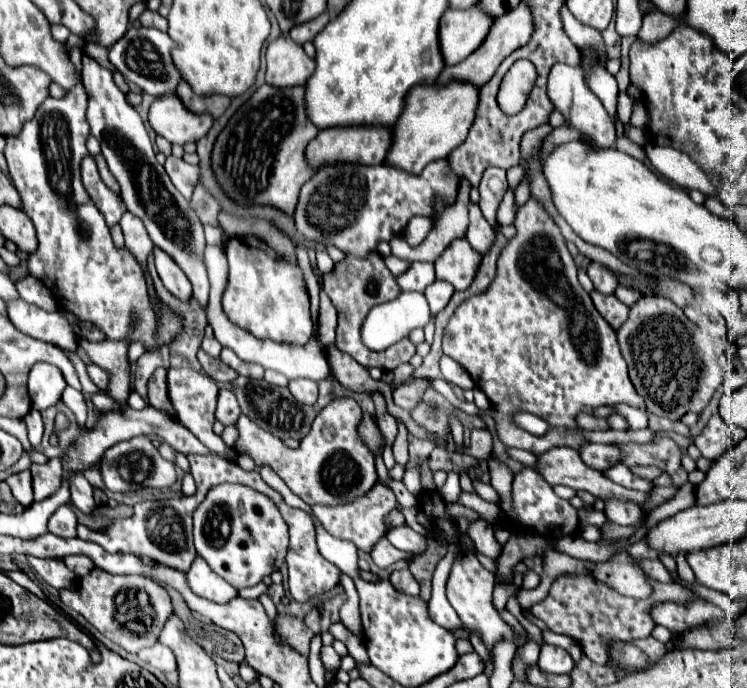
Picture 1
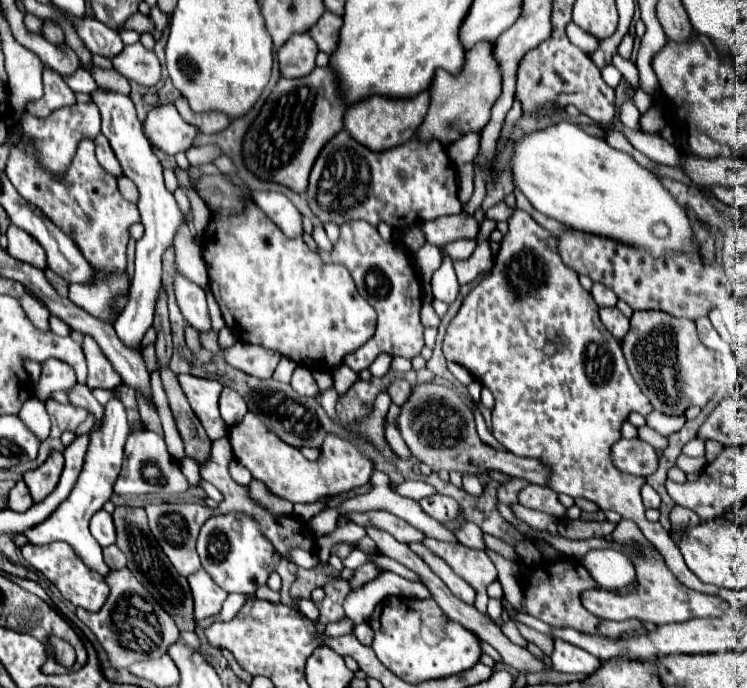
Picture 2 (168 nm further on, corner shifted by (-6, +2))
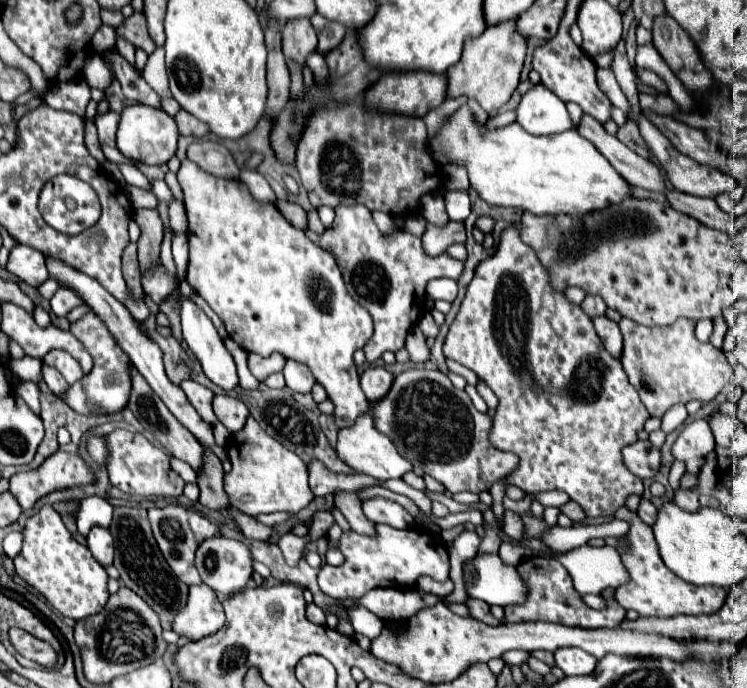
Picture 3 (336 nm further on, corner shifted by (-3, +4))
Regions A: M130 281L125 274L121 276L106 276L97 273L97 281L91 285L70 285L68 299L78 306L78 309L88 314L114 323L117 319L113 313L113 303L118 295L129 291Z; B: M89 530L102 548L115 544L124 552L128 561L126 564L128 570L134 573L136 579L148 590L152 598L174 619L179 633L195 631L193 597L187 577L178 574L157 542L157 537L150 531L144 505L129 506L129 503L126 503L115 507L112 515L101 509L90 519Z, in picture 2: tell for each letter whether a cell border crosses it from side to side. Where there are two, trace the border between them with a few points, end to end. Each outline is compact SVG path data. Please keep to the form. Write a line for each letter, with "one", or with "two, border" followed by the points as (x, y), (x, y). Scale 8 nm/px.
A: one
B: two, border (111, 515), (116, 536), (115, 544)

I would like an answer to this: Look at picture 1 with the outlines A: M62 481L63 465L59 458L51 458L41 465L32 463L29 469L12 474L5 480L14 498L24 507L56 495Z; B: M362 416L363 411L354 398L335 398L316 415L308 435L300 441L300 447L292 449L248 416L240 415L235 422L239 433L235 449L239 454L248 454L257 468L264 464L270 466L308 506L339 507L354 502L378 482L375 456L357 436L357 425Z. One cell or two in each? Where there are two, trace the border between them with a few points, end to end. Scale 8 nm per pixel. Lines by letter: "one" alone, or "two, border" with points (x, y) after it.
A: two, border (29, 468), (33, 498), (35, 500)
B: one

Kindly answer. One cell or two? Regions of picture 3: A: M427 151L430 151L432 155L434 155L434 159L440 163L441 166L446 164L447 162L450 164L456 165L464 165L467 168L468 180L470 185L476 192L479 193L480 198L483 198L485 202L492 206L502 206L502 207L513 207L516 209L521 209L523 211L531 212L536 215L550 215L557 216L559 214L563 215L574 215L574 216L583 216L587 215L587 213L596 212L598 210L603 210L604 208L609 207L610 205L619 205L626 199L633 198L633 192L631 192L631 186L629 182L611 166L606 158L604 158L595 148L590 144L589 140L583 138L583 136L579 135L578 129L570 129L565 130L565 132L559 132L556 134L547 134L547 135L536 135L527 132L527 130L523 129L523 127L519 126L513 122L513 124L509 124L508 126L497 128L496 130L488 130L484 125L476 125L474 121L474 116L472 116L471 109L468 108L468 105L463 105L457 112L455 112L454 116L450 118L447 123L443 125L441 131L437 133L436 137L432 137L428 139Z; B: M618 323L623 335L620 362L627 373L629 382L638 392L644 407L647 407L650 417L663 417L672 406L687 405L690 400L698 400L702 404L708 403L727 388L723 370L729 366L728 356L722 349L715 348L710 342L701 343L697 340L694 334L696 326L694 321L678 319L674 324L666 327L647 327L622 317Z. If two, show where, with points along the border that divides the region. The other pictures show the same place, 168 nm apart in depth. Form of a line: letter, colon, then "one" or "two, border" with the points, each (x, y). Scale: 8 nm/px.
A: one
B: one

